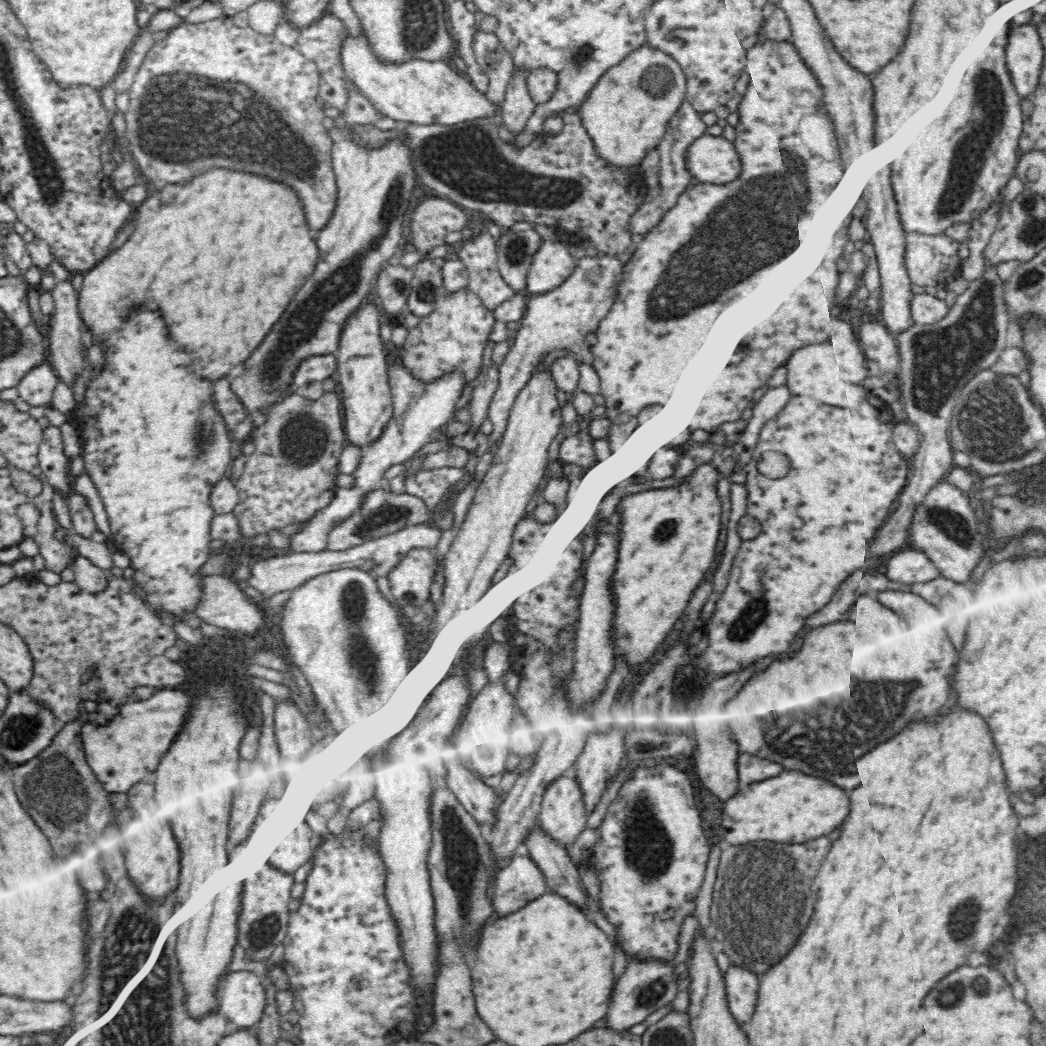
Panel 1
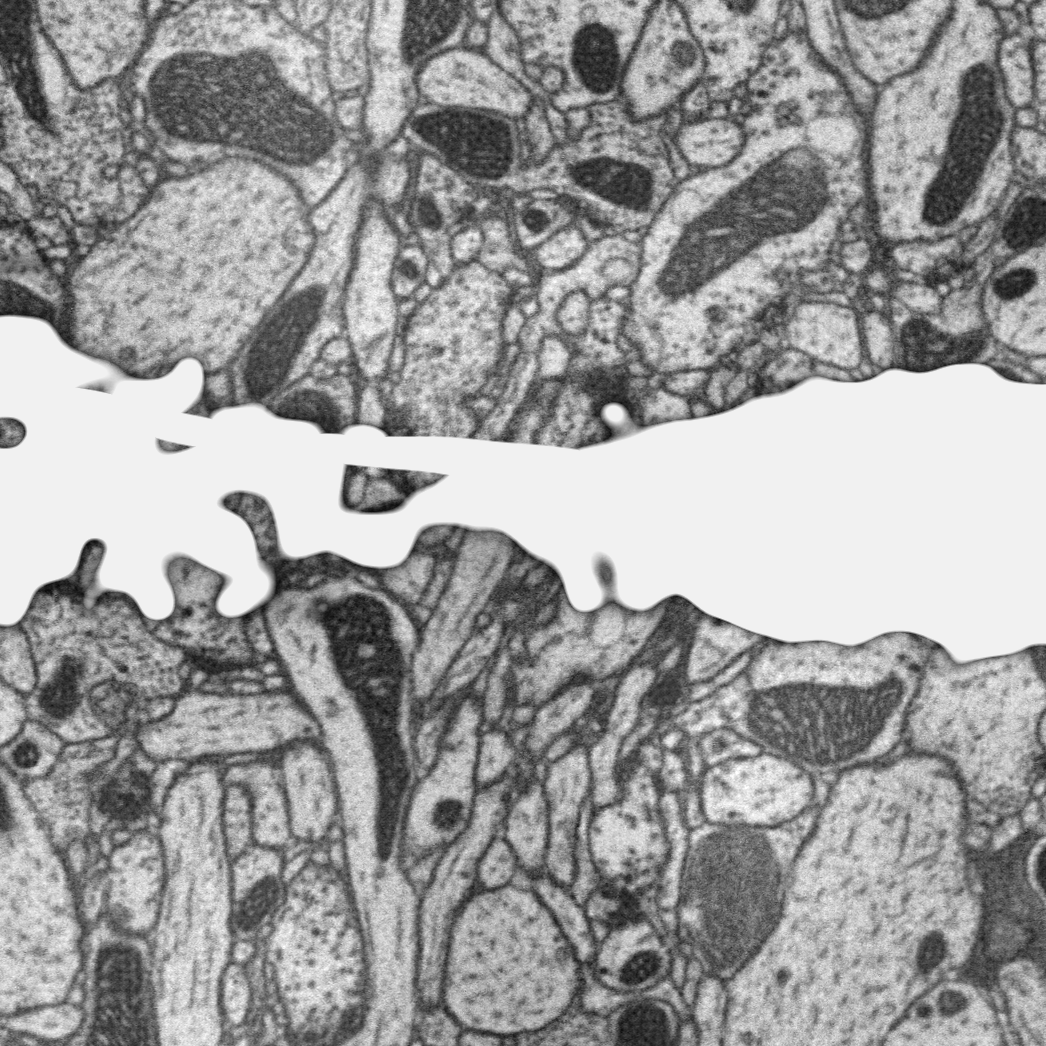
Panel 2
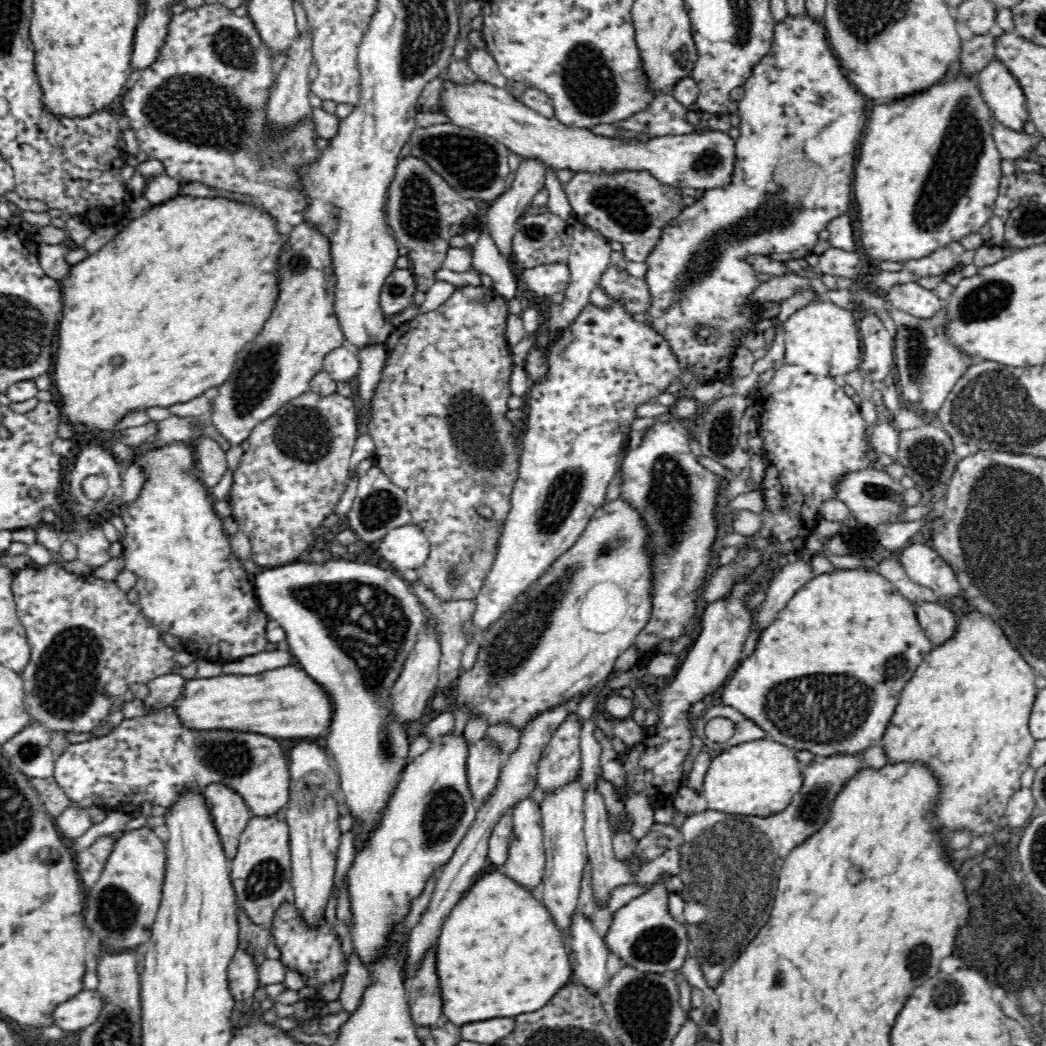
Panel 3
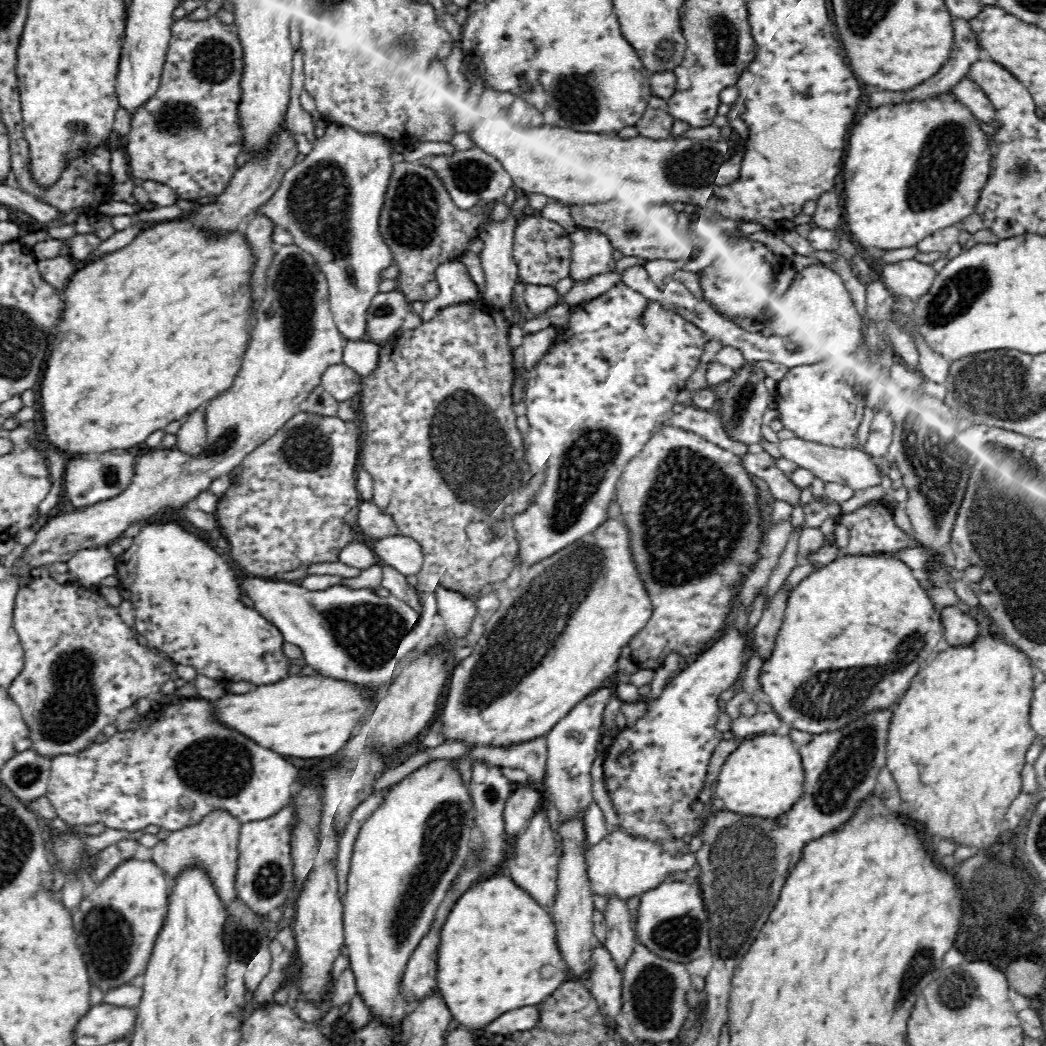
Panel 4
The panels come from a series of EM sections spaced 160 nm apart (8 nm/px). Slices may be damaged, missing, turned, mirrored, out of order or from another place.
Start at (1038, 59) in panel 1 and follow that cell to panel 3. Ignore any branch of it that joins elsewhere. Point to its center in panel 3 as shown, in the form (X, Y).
(1007, 101)

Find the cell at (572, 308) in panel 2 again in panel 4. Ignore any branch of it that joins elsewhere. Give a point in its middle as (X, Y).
(591, 252)

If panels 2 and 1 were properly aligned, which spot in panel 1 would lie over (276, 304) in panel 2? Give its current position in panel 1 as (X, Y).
(263, 326)

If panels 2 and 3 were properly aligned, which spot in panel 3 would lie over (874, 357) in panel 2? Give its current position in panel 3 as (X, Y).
(872, 367)

